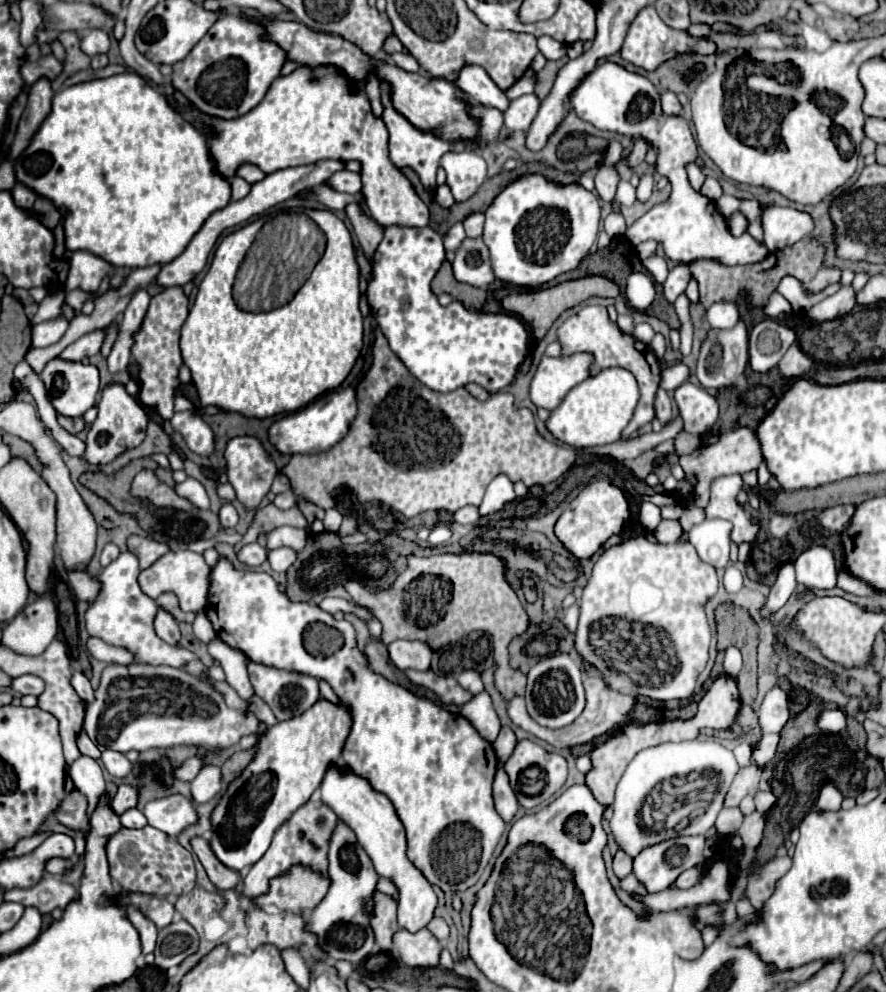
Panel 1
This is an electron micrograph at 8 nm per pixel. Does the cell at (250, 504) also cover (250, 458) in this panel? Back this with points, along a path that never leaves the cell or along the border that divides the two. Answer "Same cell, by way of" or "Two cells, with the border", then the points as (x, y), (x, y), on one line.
Same cell, by way of (247, 481)

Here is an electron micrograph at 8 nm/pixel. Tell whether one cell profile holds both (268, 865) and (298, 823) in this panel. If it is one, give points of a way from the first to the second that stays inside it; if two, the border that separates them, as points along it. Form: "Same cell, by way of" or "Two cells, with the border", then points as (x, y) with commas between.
Same cell, by way of (286, 844)

